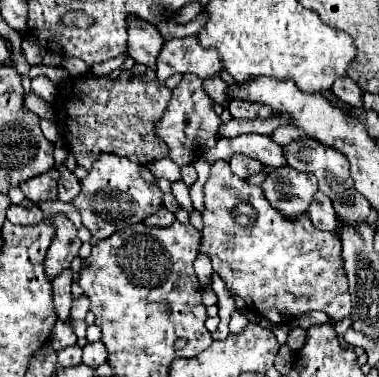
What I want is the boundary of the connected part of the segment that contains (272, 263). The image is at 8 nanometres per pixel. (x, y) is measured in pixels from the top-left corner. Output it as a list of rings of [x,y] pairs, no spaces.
[[[214,162],[210,178],[204,184],[204,230],[200,252],[212,260],[214,272],[220,274],[226,288],[240,296],[246,306],[270,322],[282,322],[298,314],[312,310],[322,310],[334,320],[346,318],[350,314],[350,292],[346,274],[340,258],[340,242],[332,232],[322,232],[314,228],[310,218],[302,214],[298,220],[286,220],[278,210],[266,204],[260,186],[250,186],[248,182],[234,176],[228,162]]]

